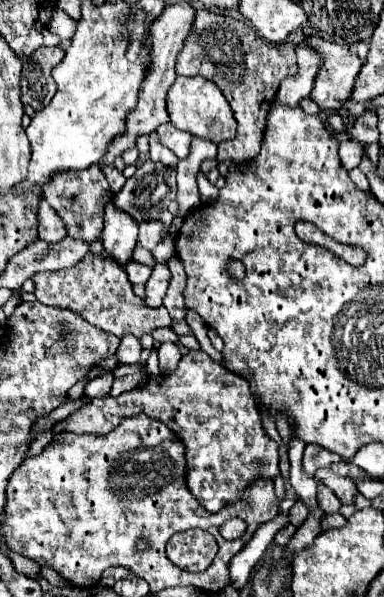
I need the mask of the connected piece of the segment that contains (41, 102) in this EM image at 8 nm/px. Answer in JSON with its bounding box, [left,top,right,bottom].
[22,46,64,108]

